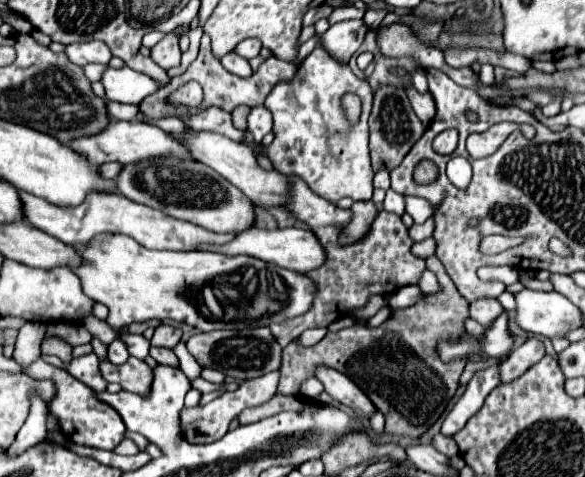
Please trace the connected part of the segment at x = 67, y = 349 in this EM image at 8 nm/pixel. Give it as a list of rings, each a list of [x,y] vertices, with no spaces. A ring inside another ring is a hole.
[[[47,338],[43,344],[41,344],[41,354],[53,354],[53,356],[59,356],[63,362],[69,362],[71,360],[71,346],[59,338]]]

